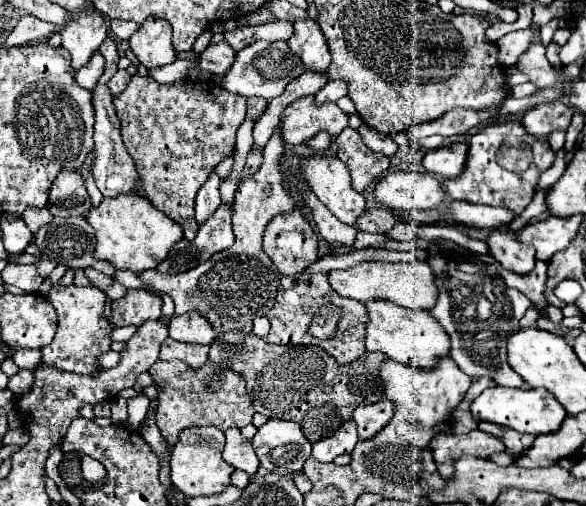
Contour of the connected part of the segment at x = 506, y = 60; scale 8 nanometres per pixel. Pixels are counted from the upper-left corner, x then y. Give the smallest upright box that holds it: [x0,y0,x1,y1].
[496,28,534,68]

